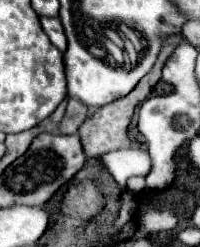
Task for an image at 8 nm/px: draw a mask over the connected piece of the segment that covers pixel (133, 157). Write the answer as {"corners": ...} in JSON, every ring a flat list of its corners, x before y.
{"corners":[[143,150,109,152,109,154,103,154,99,162,109,170,109,174,117,180,119,186,123,186,131,176,147,176,151,168,149,154]]}

